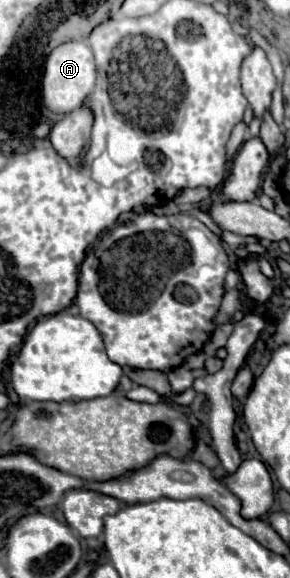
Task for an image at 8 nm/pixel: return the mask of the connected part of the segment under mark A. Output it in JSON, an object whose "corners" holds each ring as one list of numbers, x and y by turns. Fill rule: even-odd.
{"corners":[[67,41,55,47,45,61,43,75,43,101,53,113,75,111,95,87,95,59,91,47,85,41]]}

